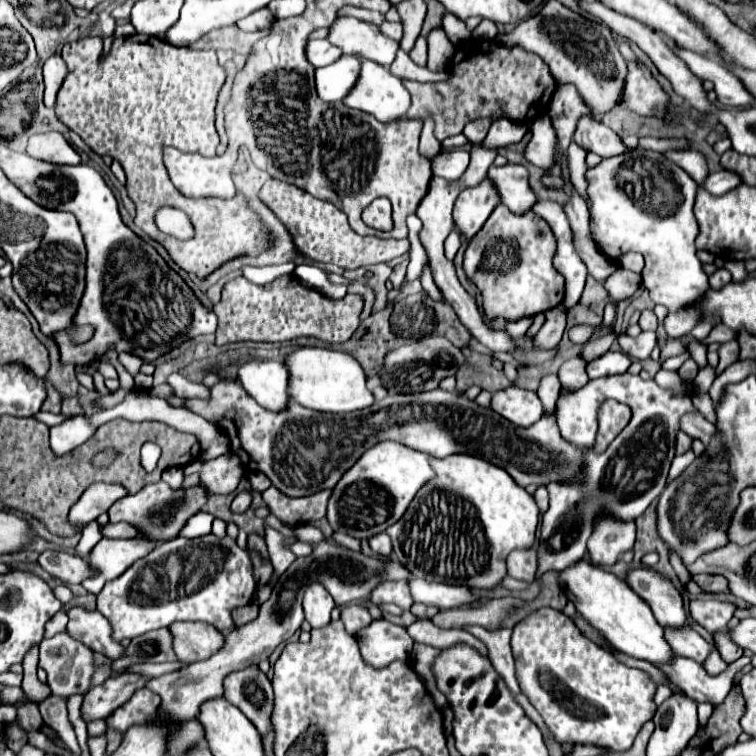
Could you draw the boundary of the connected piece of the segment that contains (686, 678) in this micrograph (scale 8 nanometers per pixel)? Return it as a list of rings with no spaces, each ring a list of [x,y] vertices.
[[[678,657],[674,665],[658,665],[666,675],[696,703],[710,703],[714,707],[722,705],[732,689],[732,677],[744,665],[751,663],[750,657],[740,657],[734,665],[720,675],[710,675],[702,665],[694,663],[692,659]]]

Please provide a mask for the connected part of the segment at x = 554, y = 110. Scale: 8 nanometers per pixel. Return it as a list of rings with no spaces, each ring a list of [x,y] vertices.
[[[558,85],[558,91],[554,91],[554,99],[550,101],[548,115],[554,119],[554,129],[558,131],[562,151],[566,149],[566,143],[572,141],[578,119],[590,113],[590,107],[584,103],[574,85]]]

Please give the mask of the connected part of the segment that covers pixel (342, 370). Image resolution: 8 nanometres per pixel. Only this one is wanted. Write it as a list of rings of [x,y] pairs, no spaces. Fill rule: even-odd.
[[[302,347],[286,357],[290,367],[290,397],[302,407],[322,413],[350,413],[374,403],[372,391],[366,387],[366,375],[360,363],[342,351]]]

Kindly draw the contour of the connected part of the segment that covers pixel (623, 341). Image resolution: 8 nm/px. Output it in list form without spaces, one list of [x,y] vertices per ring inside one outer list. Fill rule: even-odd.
[[[642,331],[638,336],[632,338],[628,335],[620,335],[620,347],[628,357],[634,359],[648,359],[652,349],[656,347],[656,333],[651,331]]]

